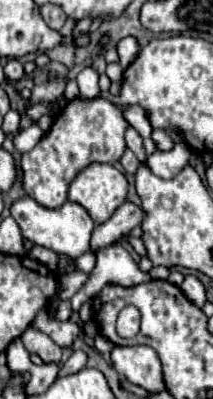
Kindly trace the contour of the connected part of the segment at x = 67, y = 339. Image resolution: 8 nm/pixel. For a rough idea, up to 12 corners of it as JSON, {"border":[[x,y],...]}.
{"border":[[44,311],[36,329],[48,333],[56,345],[70,349],[80,327],[74,321],[50,319]]}

